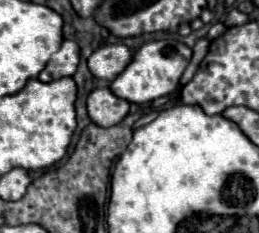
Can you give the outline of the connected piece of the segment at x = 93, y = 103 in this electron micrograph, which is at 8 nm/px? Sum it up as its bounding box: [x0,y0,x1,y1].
[86,88,130,128]

